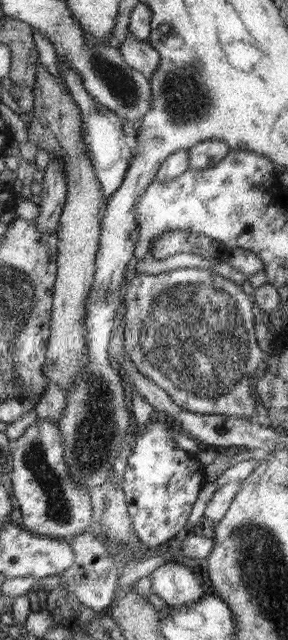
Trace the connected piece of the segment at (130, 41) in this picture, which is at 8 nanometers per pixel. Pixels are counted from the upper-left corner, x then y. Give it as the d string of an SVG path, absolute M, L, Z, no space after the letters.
M130 31L118 48L123 60L146 77L150 77L158 67L160 54L148 41L139 40Z

